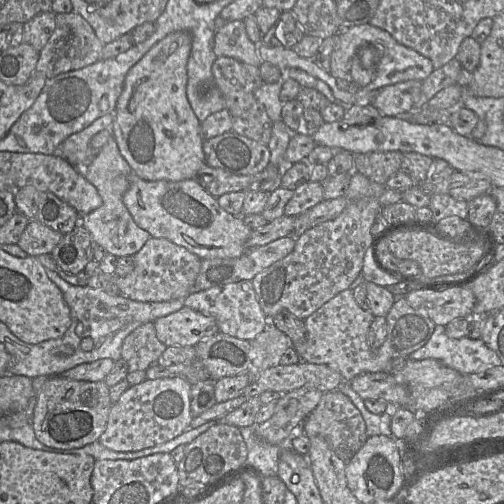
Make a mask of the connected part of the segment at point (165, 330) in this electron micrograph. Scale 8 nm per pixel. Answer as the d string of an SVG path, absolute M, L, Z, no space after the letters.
M187 306L154 322L156 337L165 346L192 346L219 332L214 318Z

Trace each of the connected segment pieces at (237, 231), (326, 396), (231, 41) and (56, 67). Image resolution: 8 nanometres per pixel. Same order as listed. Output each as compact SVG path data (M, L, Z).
M132 174L129 188L123 195L123 202L134 222L151 237L168 239L201 259L240 257L246 251L246 241L252 232L252 229L244 223L242 216L235 216L221 208L217 198L207 192L196 178L176 182L146 181Z
M338 390L323 393L318 405L302 423L300 430L307 437L321 435L330 449L345 464L352 459L368 439L366 425L360 411L345 394Z
M243 20L228 22L215 32L213 51L217 57L231 57L257 67L262 63L257 44L249 39Z
M78 13L56 14L56 28L44 48L39 52L36 72L48 79L63 73L82 69L101 59L104 44L96 36L91 25Z

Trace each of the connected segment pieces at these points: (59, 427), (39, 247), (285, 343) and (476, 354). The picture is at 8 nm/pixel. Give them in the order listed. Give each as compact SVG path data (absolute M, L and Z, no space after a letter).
M51 376L36 395L31 419L35 437L52 448L69 450L84 447L99 440L105 431L111 406L109 387L104 380L87 382Z
M33 219L29 221L17 245L28 256L38 257L42 254L50 255L54 247L62 239L62 236L60 232L52 230L40 223L37 219Z
M269 324L255 339L250 341L250 361L258 370L277 366L290 346L292 343L287 335Z
M445 326L435 329L421 348L410 355L412 360L434 359L462 375L471 375L501 365L497 354L484 341L462 337L453 339L445 333Z

